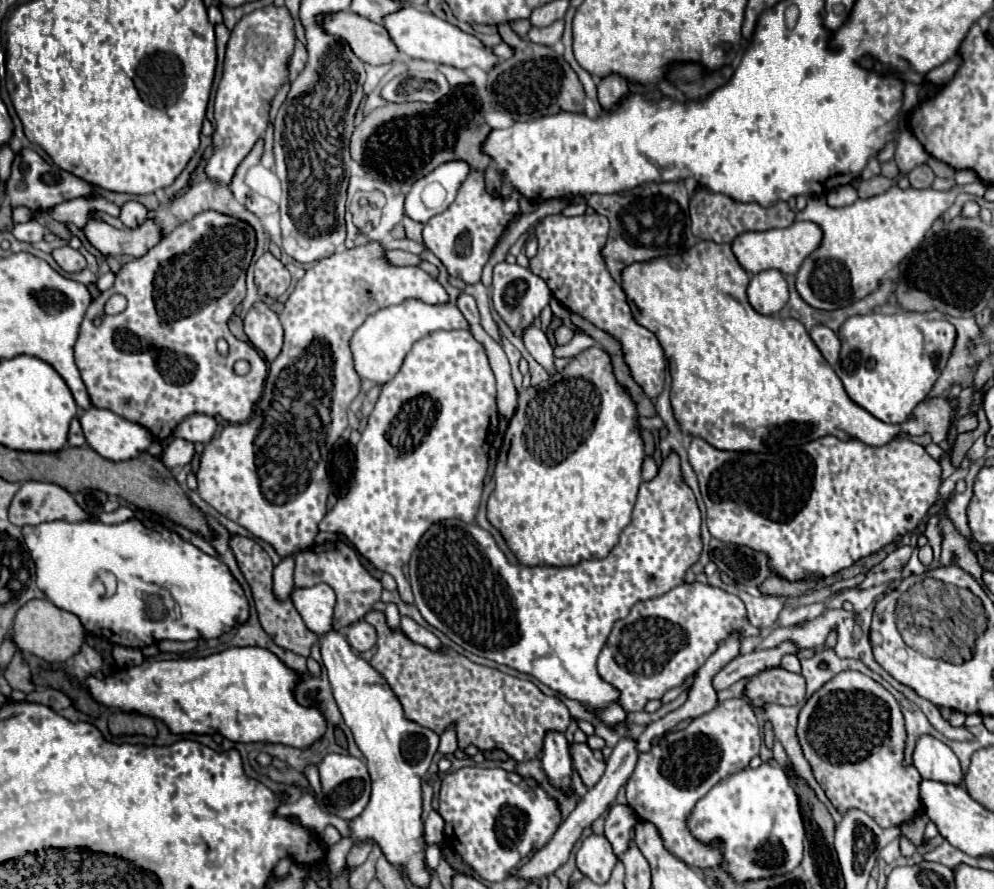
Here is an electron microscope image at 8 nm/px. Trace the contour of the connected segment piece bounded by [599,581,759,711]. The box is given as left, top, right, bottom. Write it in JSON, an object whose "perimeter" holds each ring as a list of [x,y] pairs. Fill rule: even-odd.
{"perimeter":[[[697,581],[681,583],[669,593],[639,601],[625,619],[615,621],[613,631],[599,655],[599,675],[621,691],[621,705],[627,711],[643,711],[647,701],[661,699],[669,689],[683,685],[687,677],[695,675],[731,633],[741,633],[741,639],[759,633],[759,629],[749,623],[743,601],[737,595],[713,585],[703,585]]]}

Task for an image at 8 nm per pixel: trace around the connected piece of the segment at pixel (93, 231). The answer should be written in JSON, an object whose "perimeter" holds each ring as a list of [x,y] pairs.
{"perimeter":[[[89,219],[87,227],[83,229],[91,245],[101,253],[101,257],[117,257],[117,255],[131,255],[143,257],[153,245],[157,245],[163,237],[161,223],[157,219],[147,219],[137,229],[115,229],[103,221]]]}

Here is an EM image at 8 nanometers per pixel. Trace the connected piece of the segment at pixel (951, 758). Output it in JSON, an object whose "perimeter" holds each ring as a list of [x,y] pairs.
{"perimeter":[[[929,735],[919,737],[913,753],[913,765],[917,767],[923,779],[961,785],[963,771],[957,755],[943,741],[935,737]]]}

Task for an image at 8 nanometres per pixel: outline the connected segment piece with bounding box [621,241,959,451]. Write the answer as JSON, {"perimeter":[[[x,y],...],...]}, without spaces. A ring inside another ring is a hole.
{"perimeter":[[[699,241],[691,251],[683,253],[683,255],[673,255],[673,257],[659,257],[659,259],[653,259],[653,261],[647,261],[647,263],[633,263],[629,265],[625,271],[623,271],[623,289],[629,297],[629,301],[633,303],[633,307],[637,307],[639,313],[633,313],[635,319],[647,327],[649,331],[653,331],[659,339],[659,343],[663,345],[663,351],[665,351],[665,357],[669,361],[669,367],[671,367],[671,405],[673,405],[673,411],[675,411],[675,417],[681,425],[681,431],[683,433],[691,433],[695,437],[701,437],[705,439],[707,443],[711,443],[713,447],[717,449],[723,449],[723,451],[765,451],[767,445],[803,445],[807,441],[813,441],[813,439],[819,439],[819,437],[825,437],[825,435],[835,435],[843,441],[847,439],[859,439],[861,443],[865,445],[871,445],[871,447],[879,447],[879,445],[885,445],[889,443],[891,439],[899,437],[899,435],[925,435],[929,433],[933,443],[943,443],[951,431],[951,427],[955,425],[955,417],[957,417],[957,407],[959,407],[959,401],[957,399],[947,399],[947,397],[927,397],[923,399],[913,415],[905,421],[905,423],[899,423],[899,425],[889,425],[889,423],[883,423],[879,421],[877,417],[873,417],[869,411],[865,411],[863,407],[859,407],[857,403],[853,403],[849,399],[849,395],[845,393],[845,387],[841,383],[841,379],[837,377],[837,373],[833,371],[833,367],[825,361],[825,357],[821,355],[821,351],[817,349],[817,345],[811,341],[809,333],[805,331],[803,323],[793,319],[793,317],[787,317],[787,319],[781,319],[781,317],[769,317],[769,315],[761,315],[757,313],[749,301],[747,301],[747,285],[749,285],[749,273],[745,273],[745,269],[741,269],[741,263],[737,261],[737,257],[733,257],[733,251],[731,251],[731,245],[719,245],[719,243],[713,243],[713,241]]]}

